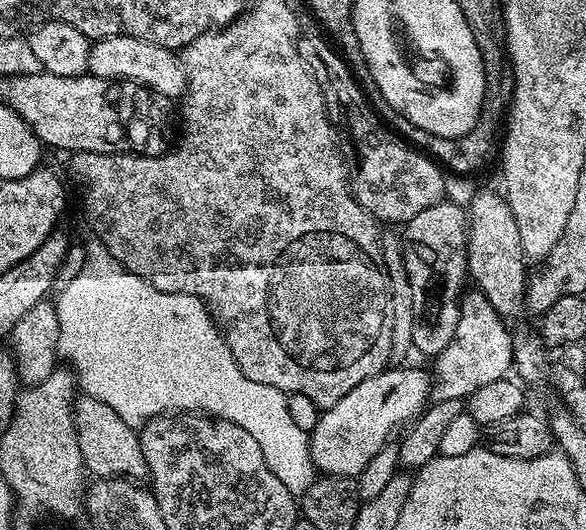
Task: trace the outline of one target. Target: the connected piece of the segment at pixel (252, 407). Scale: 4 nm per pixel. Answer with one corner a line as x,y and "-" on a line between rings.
97,240
88,241
86,247
87,256
85,265
81,267
81,273
75,279
69,280
69,284
58,291
59,298
54,299
57,324
61,327
59,356
60,359
68,358
71,361
68,362
70,369
75,371
77,384
82,393
95,397
101,403
113,408
121,420
127,421
134,428
142,427
143,423
148,422
151,418
174,416
180,412
198,412
215,420
237,424
241,428
245,428
245,432
249,432
249,436
253,436
253,440
257,440
257,445
261,448
261,456
265,456
265,464
269,464
273,476
277,476
277,480
281,480
281,484
285,484
285,488
289,488
291,494
302,496
317,481
317,471
311,459
311,439
308,431
297,428
288,395
277,388
257,384
257,380
249,380
249,376
245,376
245,372
241,372
241,368
237,368
237,360
233,360
233,352
229,352
222,330
216,326
215,319
211,317
210,312
207,311
207,305
200,298
177,292
161,292
157,288
153,288
153,284
141,280
141,276
133,276
133,272
129,272
123,267
109,252
109,248
105,248
105,244
101,244

